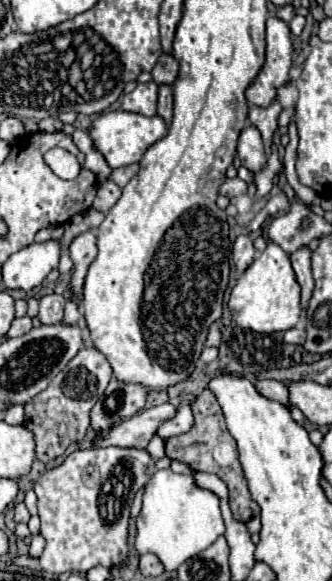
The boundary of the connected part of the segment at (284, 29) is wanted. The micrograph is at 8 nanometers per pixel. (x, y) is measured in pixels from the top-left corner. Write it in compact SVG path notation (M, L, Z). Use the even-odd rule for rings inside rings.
M272 16L266 22L266 62L246 90L248 104L266 108L276 98L276 90L288 82L290 66L292 66L290 28L286 22Z

